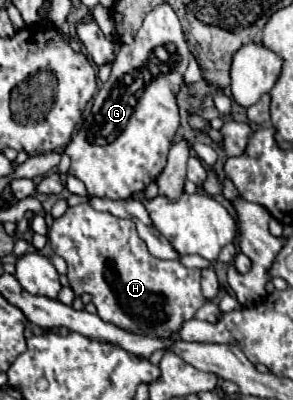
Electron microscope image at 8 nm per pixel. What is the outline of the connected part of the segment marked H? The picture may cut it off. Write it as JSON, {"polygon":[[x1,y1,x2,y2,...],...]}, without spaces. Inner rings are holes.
{"polygon":[[89,203,67,207,67,211,55,219,49,233,49,243,57,255,67,261,67,277,77,295,89,293,97,307,97,315,117,327,149,337,171,337,179,331,185,319,193,319,195,311,205,303,201,293,201,269,187,269,179,261,163,261,147,251,145,241,137,235,135,223,115,217,111,213,95,211]]}

